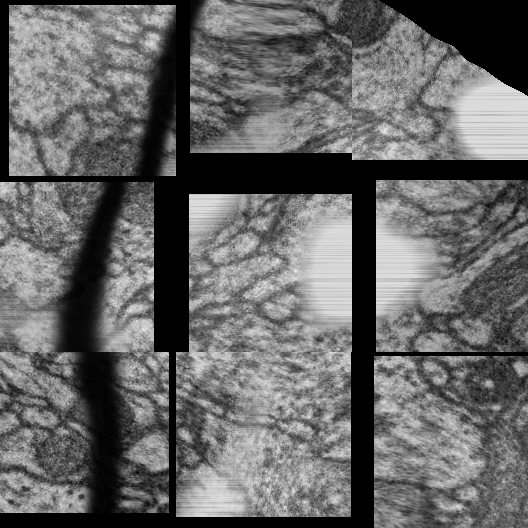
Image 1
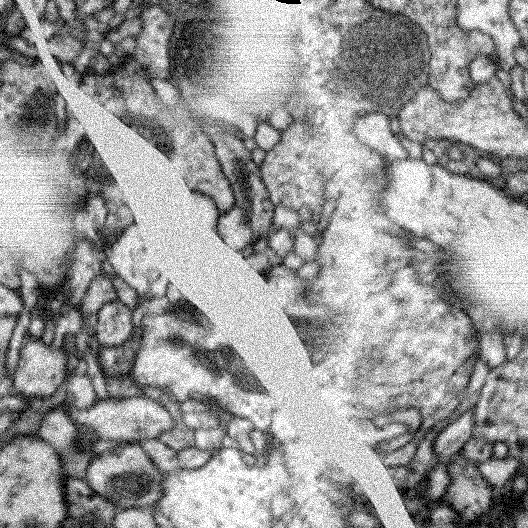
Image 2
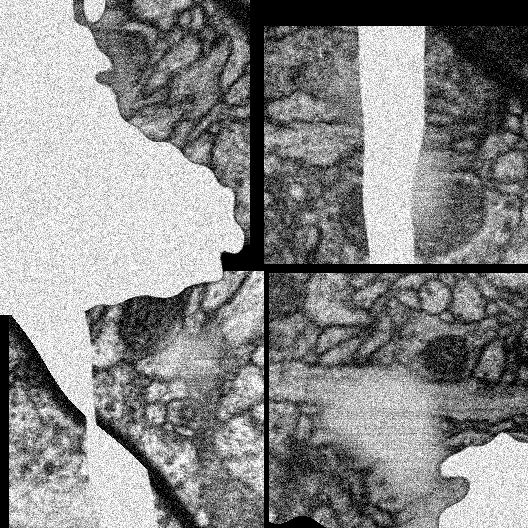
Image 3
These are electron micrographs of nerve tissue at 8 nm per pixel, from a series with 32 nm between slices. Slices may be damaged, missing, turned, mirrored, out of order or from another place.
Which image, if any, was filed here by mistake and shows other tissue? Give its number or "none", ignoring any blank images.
2

